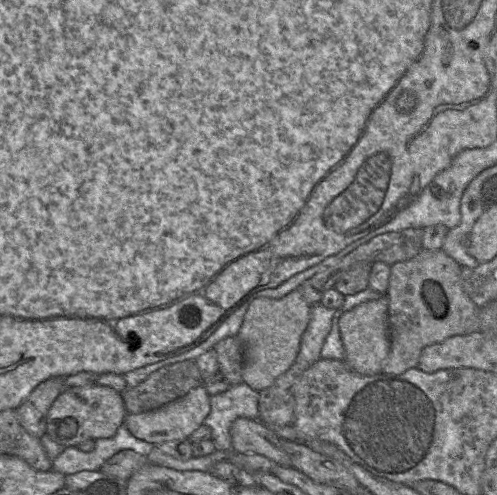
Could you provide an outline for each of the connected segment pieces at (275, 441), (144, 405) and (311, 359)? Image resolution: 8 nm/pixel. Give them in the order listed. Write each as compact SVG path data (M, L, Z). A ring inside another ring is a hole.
M237 418L231 424L230 433L234 453L258 454L279 466L292 467L290 457L281 446L282 438L261 421Z
M185 360L164 366L136 387L127 388L123 400L128 414L139 414L159 409L202 385L196 360Z
M321 304L311 306L310 321L302 336L299 353L294 364L304 365L304 371L321 359L321 349L332 326L335 310Z

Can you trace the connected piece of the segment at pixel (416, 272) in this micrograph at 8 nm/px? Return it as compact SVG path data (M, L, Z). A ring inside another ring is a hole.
M443 249L421 251L409 261L391 265L388 300L390 352L382 373L399 375L417 368L422 350L455 335L466 335L480 330L479 307L463 289L462 266Z

